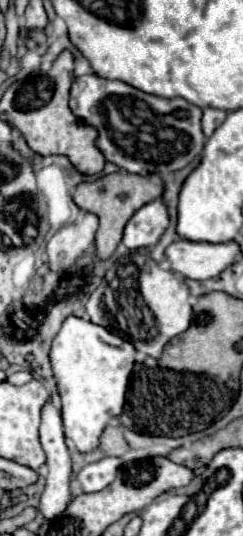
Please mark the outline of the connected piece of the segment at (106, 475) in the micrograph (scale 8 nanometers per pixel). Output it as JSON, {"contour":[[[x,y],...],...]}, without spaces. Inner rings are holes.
{"contour":[[[106,457],[102,461],[86,465],[76,477],[82,487],[82,493],[96,493],[108,487],[114,481],[120,465],[122,461],[118,457]]]}

